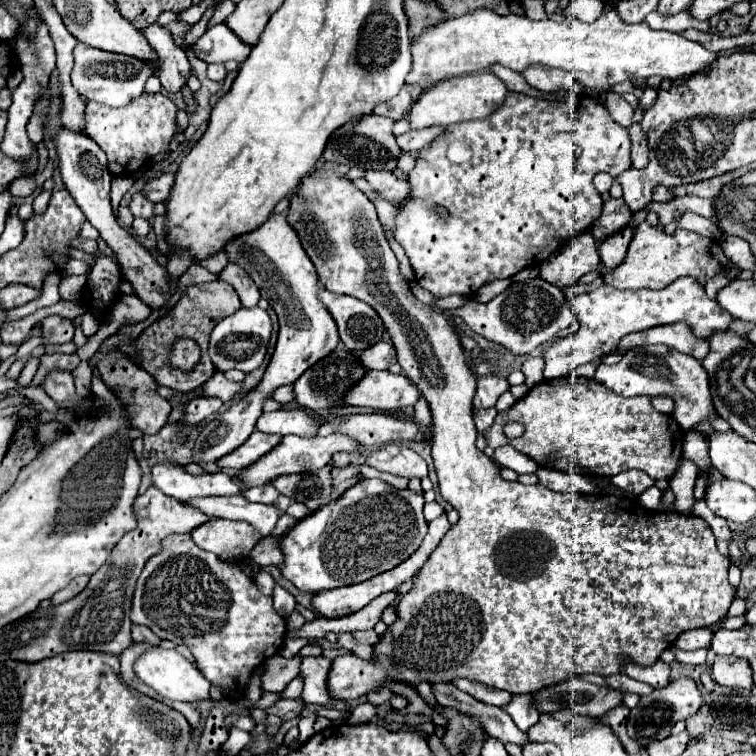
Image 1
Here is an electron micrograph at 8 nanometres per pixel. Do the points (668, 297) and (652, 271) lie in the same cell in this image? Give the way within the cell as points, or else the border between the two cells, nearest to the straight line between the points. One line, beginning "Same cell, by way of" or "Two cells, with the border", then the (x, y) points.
Two cells, with the border (617, 288), (624, 291), (637, 291), (640, 289), (661, 291), (682, 277), (693, 277), (699, 284), (703, 285)

